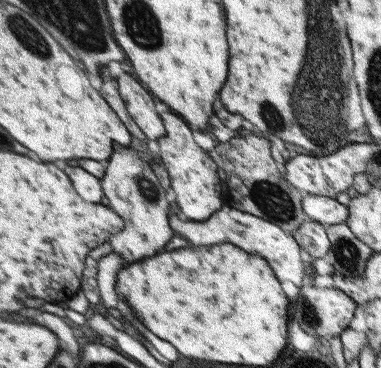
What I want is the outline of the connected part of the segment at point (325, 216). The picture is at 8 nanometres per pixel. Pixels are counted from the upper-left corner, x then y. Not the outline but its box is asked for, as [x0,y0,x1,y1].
[304,193,350,226]

